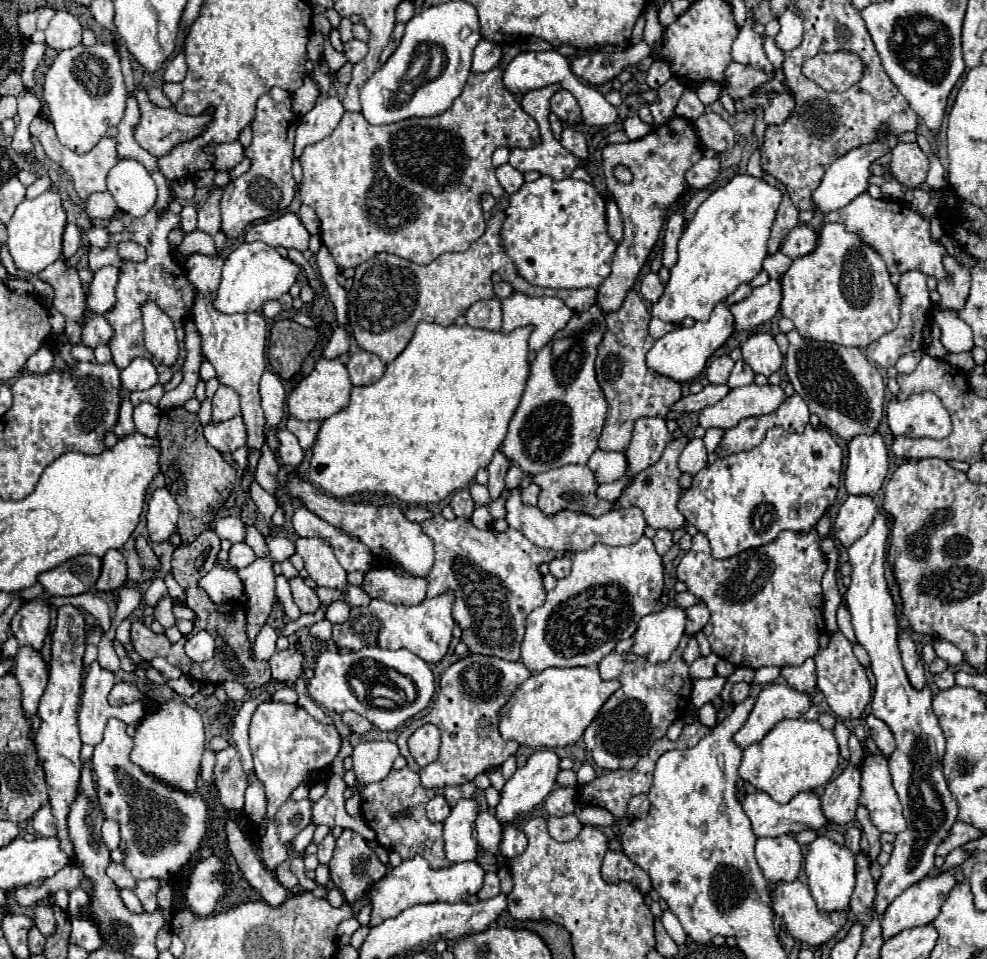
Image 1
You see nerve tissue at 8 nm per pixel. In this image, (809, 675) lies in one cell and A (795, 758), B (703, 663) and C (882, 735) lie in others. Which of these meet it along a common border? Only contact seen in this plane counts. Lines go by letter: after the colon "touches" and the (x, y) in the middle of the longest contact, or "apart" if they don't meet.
A: apart
B: apart
C: apart

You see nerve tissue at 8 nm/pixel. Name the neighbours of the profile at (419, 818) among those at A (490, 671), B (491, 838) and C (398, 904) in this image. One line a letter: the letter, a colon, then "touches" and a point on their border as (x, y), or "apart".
A: touches (419, 779)
B: apart
C: touches (427, 862)

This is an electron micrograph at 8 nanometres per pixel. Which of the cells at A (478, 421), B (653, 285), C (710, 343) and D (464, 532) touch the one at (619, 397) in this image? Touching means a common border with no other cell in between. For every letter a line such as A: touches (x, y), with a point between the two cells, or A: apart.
A: apart
B: touches (642, 298)
C: touches (656, 371)
D: apart

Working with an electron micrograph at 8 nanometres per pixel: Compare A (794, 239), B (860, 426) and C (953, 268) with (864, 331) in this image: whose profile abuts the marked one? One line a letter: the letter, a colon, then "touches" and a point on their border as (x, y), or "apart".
A: touches (812, 251)
B: touches (827, 341)
C: apart

